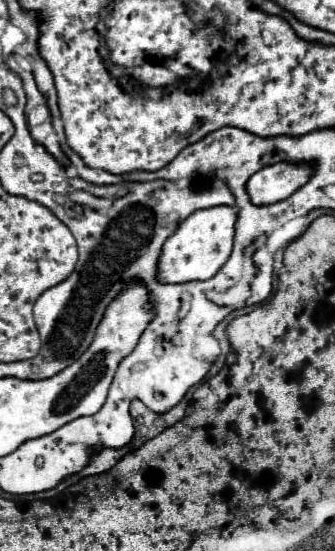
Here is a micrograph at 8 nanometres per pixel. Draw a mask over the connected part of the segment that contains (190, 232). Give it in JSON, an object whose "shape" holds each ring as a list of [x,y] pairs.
{"shape":[[[215,206],[207,210],[197,210],[189,218],[185,218],[163,244],[159,256],[157,280],[163,284],[183,284],[183,282],[207,280],[215,276],[231,254],[235,220],[237,214],[233,206]]]}

